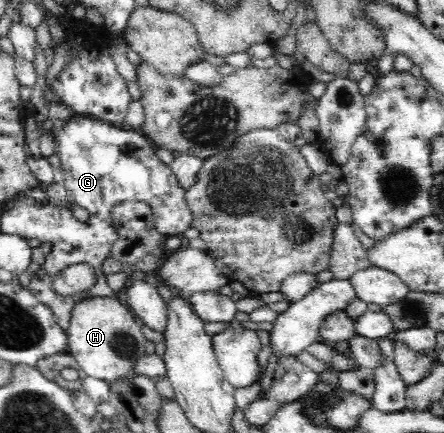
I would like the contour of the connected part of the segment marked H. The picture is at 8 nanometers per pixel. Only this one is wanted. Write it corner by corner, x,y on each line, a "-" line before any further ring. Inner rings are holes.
114,296
82,298
80,302
75,302
71,307
70,324
66,330
67,334
67,351
78,361
79,369
81,369
87,377
98,378
110,384
120,379
126,379
136,374
132,370
134,362
138,362
138,358
142,358
146,354
144,345
148,341
139,326
136,323
135,315
131,309
124,306
119,299

